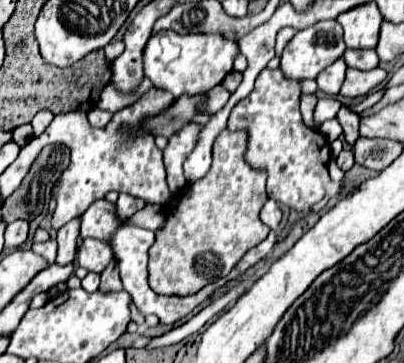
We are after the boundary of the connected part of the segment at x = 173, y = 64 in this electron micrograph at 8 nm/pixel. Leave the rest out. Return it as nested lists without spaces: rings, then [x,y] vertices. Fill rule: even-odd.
[[[159,32],[149,38],[143,54],[145,76],[153,82],[155,88],[171,92],[175,98],[183,94],[205,94],[233,70],[233,62],[239,54],[235,40],[225,38],[223,34],[185,34]]]

